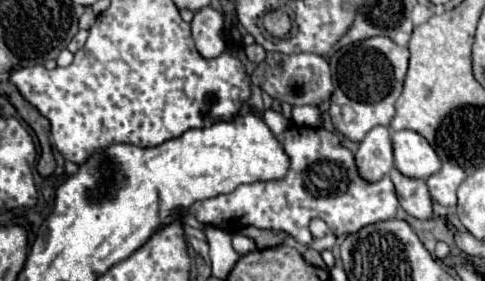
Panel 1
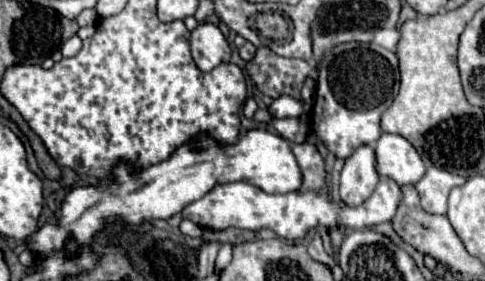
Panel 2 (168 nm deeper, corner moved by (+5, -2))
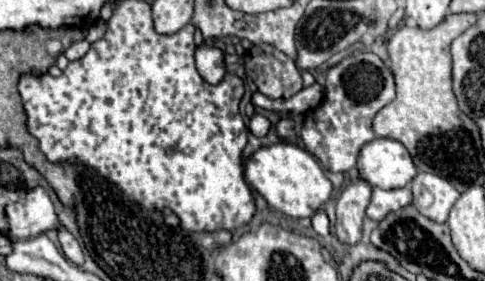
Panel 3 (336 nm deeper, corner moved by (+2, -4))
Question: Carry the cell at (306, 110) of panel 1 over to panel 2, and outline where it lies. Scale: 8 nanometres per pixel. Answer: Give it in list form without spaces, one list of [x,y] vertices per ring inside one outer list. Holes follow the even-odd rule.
[[[283,95],[283,97],[279,97],[279,99],[275,99],[271,103],[269,113],[273,117],[279,117],[279,119],[281,117],[299,117],[303,113],[303,105],[301,105],[299,99],[293,99],[293,97]]]

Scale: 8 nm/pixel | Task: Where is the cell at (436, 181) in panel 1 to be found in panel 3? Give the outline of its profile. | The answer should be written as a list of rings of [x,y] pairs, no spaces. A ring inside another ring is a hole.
[[[418,173],[412,179],[412,205],[428,219],[436,223],[444,223],[448,213],[460,193],[450,185],[448,179],[434,173]]]

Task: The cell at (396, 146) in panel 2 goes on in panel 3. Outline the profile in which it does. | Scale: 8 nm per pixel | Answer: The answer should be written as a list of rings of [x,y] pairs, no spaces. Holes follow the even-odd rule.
[[[376,137],[360,149],[356,169],[362,181],[380,189],[406,187],[416,175],[416,167],[406,147],[386,137]]]

